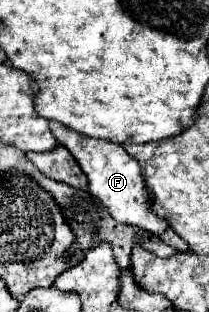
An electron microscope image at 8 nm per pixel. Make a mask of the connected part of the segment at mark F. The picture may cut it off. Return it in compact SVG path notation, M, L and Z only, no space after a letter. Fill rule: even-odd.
M49 121L49 129L55 135L55 139L71 151L71 155L79 163L81 171L87 175L89 191L93 193L93 197L97 197L109 209L109 213L115 221L135 225L139 229L151 231L153 235L161 235L169 227L165 219L159 219L149 209L149 193L143 185L143 175L141 175L139 163L119 143L113 143L109 139L85 137L85 135L61 125L59 121Z

